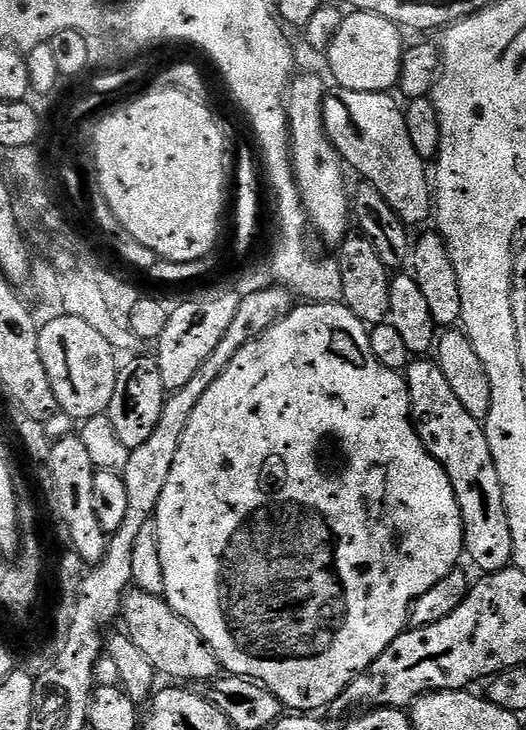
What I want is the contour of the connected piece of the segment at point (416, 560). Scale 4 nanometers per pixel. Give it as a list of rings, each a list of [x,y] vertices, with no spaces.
[[[304,302],[300,305],[293,307],[290,315],[283,316],[278,323],[271,324],[261,336],[254,338],[254,342],[244,344],[242,350],[238,350],[238,354],[234,354],[234,358],[226,366],[224,373],[214,382],[214,386],[210,386],[210,390],[206,390],[206,394],[202,394],[202,402],[198,402],[198,406],[194,406],[194,414],[190,414],[186,434],[182,434],[180,439],[178,455],[174,457],[170,478],[166,478],[166,487],[158,498],[154,523],[158,538],[158,558],[162,558],[163,599],[168,601],[170,607],[183,620],[190,622],[190,626],[194,626],[194,630],[204,639],[204,643],[212,649],[216,659],[219,660],[221,669],[233,676],[245,676],[248,680],[255,680],[257,684],[271,690],[285,709],[291,710],[293,713],[316,714],[319,713],[319,708],[327,709],[336,701],[340,694],[346,690],[346,686],[350,686],[350,682],[354,682],[354,678],[361,676],[372,665],[374,658],[378,658],[378,654],[382,654],[382,650],[386,650],[386,646],[390,646],[390,642],[394,642],[394,638],[398,638],[401,632],[405,631],[410,622],[412,604],[419,596],[426,594],[426,590],[430,590],[430,586],[442,582],[442,578],[446,578],[446,574],[457,571],[459,564],[456,563],[459,562],[460,556],[462,560],[466,549],[464,547],[464,523],[458,506],[458,498],[454,494],[454,486],[450,482],[446,469],[428,453],[426,446],[416,433],[416,426],[411,417],[412,403],[408,397],[407,379],[401,373],[382,366],[382,362],[378,362],[378,358],[374,358],[374,354],[370,350],[369,329],[343,302],[337,304]]]

